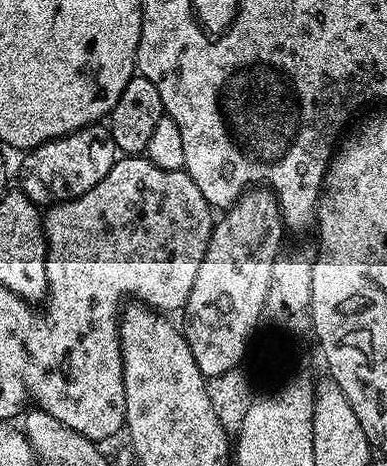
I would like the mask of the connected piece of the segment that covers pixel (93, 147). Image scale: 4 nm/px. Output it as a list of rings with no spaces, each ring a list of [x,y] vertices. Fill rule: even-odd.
[[[101,122],[89,123],[79,131],[62,135],[38,147],[31,147],[21,156],[22,183],[20,190],[32,202],[39,205],[62,203],[66,199],[78,199],[92,185],[104,181],[104,177],[112,169],[119,158],[118,146],[112,141],[109,126]]]

